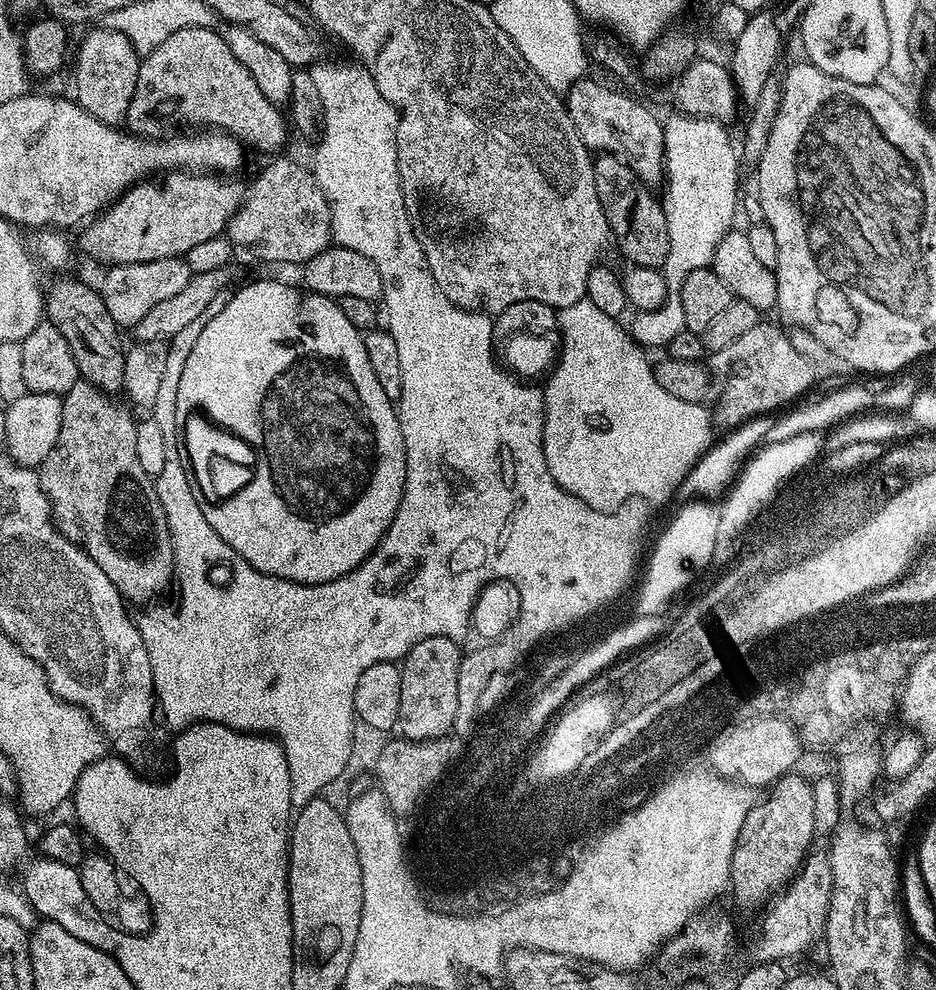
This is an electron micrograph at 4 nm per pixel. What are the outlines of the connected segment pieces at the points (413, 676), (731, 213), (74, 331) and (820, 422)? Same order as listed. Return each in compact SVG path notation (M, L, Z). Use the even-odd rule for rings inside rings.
M450 637L422 638L405 654L400 669L400 697L396 728L405 740L447 736L458 709L461 682L461 645Z
M681 112L675 115L668 120L666 118L663 123L665 188L664 196L662 195L660 200L663 213L666 214L668 246L662 271L670 294L679 293L681 284L688 274L711 265L717 245L733 229L732 219L736 216L736 183L740 180L741 160L737 145L735 148L729 139L725 123L707 116L690 116Z
M60 280L53 288L51 285L46 292L46 320L66 338L81 377L89 380L93 388L109 394L123 389L126 348L120 345L121 329L114 318L110 318L106 302L93 285L91 288L80 280Z
M908 370L899 373L890 386L886 386L882 378L872 378L868 384L862 386L852 384L838 390L828 393L826 396L818 399L816 402L806 404L788 414L783 413L776 422L775 427L771 427L765 436L767 443L786 440L787 437L796 436L803 431L825 431L827 428L835 427L840 423L863 413L870 406L876 408L896 408L907 409L912 402L912 397L920 388L920 380L912 378Z

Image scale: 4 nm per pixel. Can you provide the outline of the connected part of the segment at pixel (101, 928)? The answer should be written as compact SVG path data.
M42 856L25 862L22 868L22 894L37 915L43 919L56 922L68 934L94 946L95 949L110 953L118 961L120 951L117 947L125 942L138 942L141 935L116 927L90 902L82 887L80 871L75 865L62 863L56 857Z

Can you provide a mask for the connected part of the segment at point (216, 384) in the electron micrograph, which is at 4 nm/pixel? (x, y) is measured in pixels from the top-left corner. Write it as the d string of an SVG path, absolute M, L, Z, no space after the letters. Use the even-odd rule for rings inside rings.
M256 280L253 284L238 289L218 308L203 321L204 329L197 334L196 341L180 368L180 377L176 380L176 392L180 395L180 401L176 404L178 417L185 418L196 408L196 400L204 400L204 388L208 388L208 384L212 384L212 388L236 388L236 392L260 392L260 404L264 404L264 436L272 436L272 440L260 440L260 476L254 476L256 484L248 484L248 492L239 491L235 499L222 506L206 503L200 508L202 514L206 514L206 522L210 522L212 529L235 552L246 558L250 566L268 576L277 576L300 584L326 583L338 579L339 576L354 571L375 549L390 526L402 498L403 482L406 478L406 450L393 397L383 390L373 367L370 366L361 329L355 328L350 318L342 314L339 303L333 297L320 296L307 290L299 292L298 289L291 288L288 284L279 284L276 280Z

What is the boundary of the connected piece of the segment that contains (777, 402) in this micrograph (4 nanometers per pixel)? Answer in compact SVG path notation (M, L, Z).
M756 322L756 348L752 348L752 356L748 356L748 364L744 364L744 376L733 372L723 385L725 388L716 400L716 412L714 408L715 423L719 427L721 424L724 430L731 430L756 416L775 413L783 404L798 399L816 379L812 364L794 350L785 329Z

